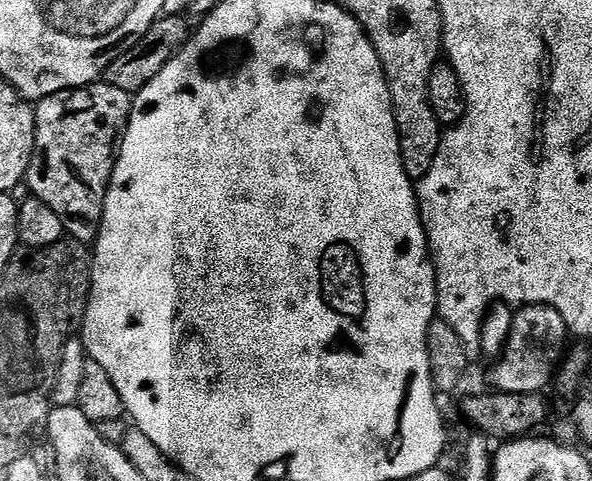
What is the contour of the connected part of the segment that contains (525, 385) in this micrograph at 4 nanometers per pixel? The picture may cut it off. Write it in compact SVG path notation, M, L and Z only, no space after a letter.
M530 303L516 311L514 325L510 325L510 337L504 352L492 367L491 386L498 391L534 395L543 392L544 386L557 378L557 370L566 355L570 332L562 313L545 303Z

